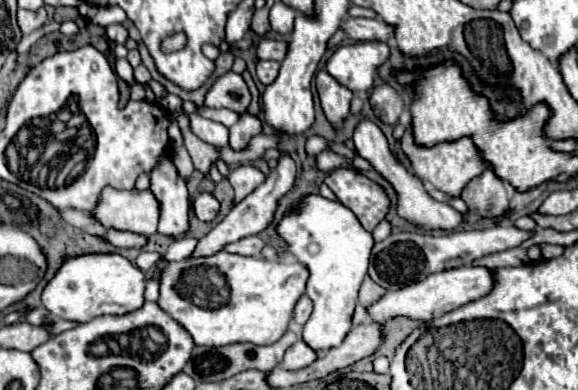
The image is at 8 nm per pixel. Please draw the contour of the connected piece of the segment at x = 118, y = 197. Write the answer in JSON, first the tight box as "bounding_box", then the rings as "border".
{"bounding_box":[92,187,160,235],"border":[[[106,187],[102,191],[102,201],[92,213],[98,217],[98,221],[102,221],[102,225],[142,235],[154,235],[160,219],[160,203],[150,193],[150,189],[120,191]]]}

